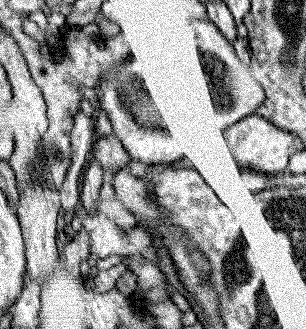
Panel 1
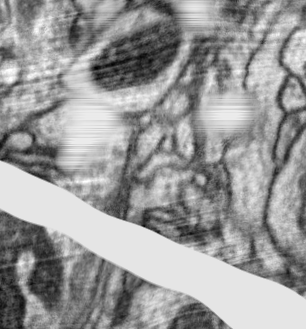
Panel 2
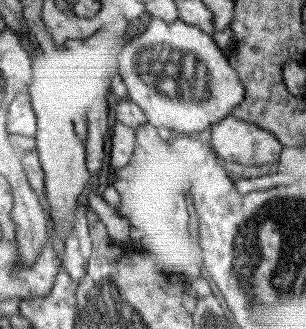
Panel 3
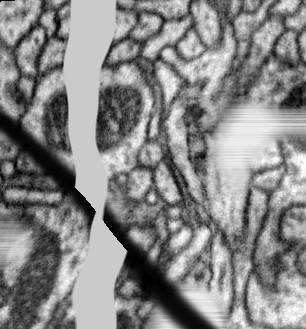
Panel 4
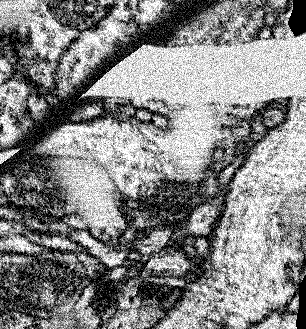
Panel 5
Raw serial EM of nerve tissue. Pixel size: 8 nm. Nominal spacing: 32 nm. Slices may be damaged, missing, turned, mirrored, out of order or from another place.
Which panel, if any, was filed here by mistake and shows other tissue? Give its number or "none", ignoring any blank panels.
5

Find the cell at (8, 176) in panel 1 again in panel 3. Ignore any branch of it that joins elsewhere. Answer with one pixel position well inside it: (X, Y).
(29, 161)

